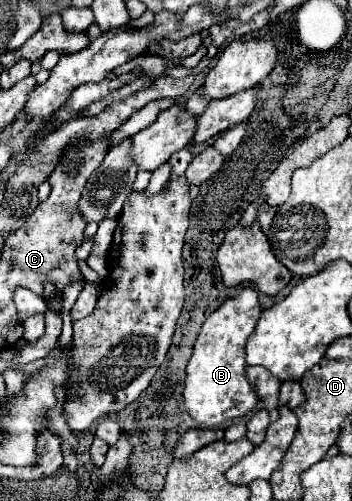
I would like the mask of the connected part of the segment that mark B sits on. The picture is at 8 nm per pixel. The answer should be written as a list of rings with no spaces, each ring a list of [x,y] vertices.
[[[245,287],[235,299],[227,299],[203,323],[187,365],[183,389],[185,407],[201,427],[217,427],[221,421],[239,419],[255,409],[259,399],[245,377],[245,341],[253,333],[259,315],[261,307],[257,291]]]

